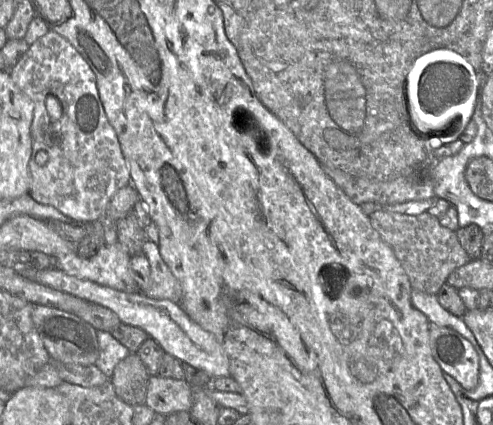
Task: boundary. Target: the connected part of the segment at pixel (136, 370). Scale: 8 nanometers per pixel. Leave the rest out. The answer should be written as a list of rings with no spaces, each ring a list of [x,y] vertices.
[[[130,353],[115,366],[110,381],[116,394],[134,407],[146,404],[150,376],[137,353]]]

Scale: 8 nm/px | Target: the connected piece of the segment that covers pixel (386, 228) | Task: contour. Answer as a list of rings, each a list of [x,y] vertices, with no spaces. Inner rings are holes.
[[[382,209],[373,212],[369,217],[373,228],[393,249],[411,287],[417,291],[437,295],[449,275],[471,260],[460,245],[456,232],[443,227],[439,219],[429,213],[407,215]]]

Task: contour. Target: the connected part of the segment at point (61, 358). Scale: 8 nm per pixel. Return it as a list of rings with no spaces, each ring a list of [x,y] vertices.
[[[33,305],[31,318],[51,361],[95,365],[99,356],[99,342],[97,330],[92,325],[74,314],[41,305]]]

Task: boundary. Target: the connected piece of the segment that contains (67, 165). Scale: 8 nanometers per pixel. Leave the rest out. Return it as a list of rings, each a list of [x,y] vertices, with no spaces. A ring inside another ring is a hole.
[[[49,30],[8,70],[14,83],[34,104],[30,195],[36,202],[56,208],[74,222],[105,220],[109,201],[120,188],[131,184],[131,176],[90,66],[67,39]],[[48,95],[55,96],[62,106],[62,117],[55,122],[50,120],[46,110]],[[40,150],[48,153],[48,161],[43,166],[35,162],[35,155]],[[91,176],[98,178],[98,186],[93,189],[87,187]]]

